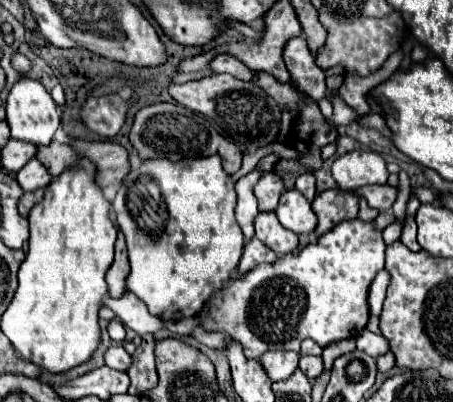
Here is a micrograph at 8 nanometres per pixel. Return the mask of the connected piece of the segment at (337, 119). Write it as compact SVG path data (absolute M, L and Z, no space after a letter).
M333 96L331 104L333 104L333 116L325 118L329 124L333 124L333 126L347 126L347 124L351 124L357 118L355 112L347 104L343 104L343 100L339 96Z

